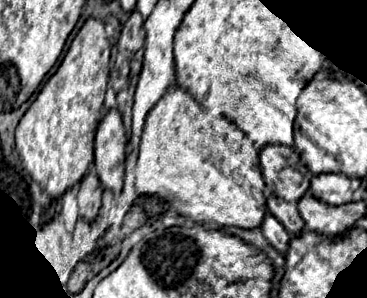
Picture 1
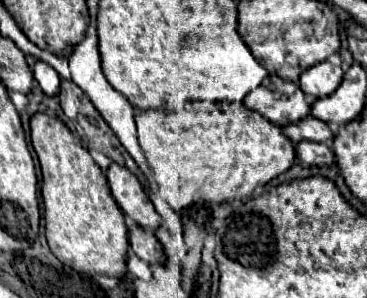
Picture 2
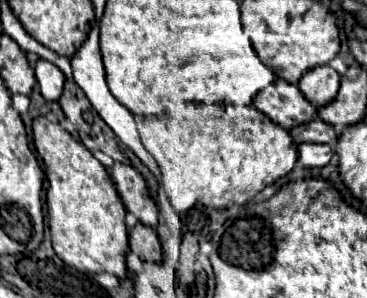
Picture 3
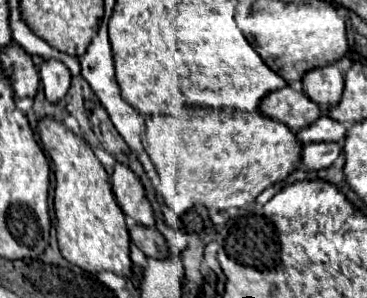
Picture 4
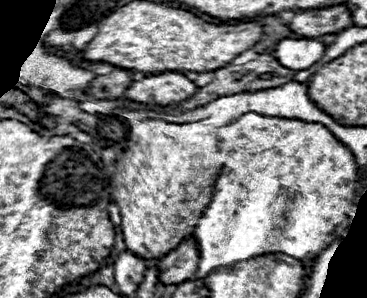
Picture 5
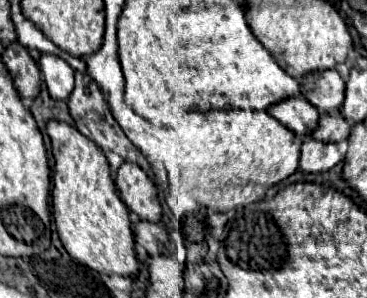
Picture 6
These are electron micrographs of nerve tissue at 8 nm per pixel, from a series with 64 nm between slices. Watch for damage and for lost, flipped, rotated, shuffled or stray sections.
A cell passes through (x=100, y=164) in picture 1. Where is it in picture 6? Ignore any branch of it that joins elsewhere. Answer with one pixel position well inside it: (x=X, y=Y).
(x=141, y=196)

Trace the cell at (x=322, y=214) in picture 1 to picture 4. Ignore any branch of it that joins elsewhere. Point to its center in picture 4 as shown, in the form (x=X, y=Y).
(x=359, y=98)

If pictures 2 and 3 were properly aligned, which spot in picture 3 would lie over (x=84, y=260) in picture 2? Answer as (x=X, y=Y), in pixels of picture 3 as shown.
(x=83, y=261)

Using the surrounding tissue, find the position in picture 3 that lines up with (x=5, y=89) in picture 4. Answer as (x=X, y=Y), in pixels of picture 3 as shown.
(x=2, y=88)

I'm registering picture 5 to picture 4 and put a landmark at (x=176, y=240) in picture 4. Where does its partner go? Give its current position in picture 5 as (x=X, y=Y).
(x=101, y=106)

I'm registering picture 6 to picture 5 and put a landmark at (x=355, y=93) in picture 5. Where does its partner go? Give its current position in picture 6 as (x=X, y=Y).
(x=71, y=8)

